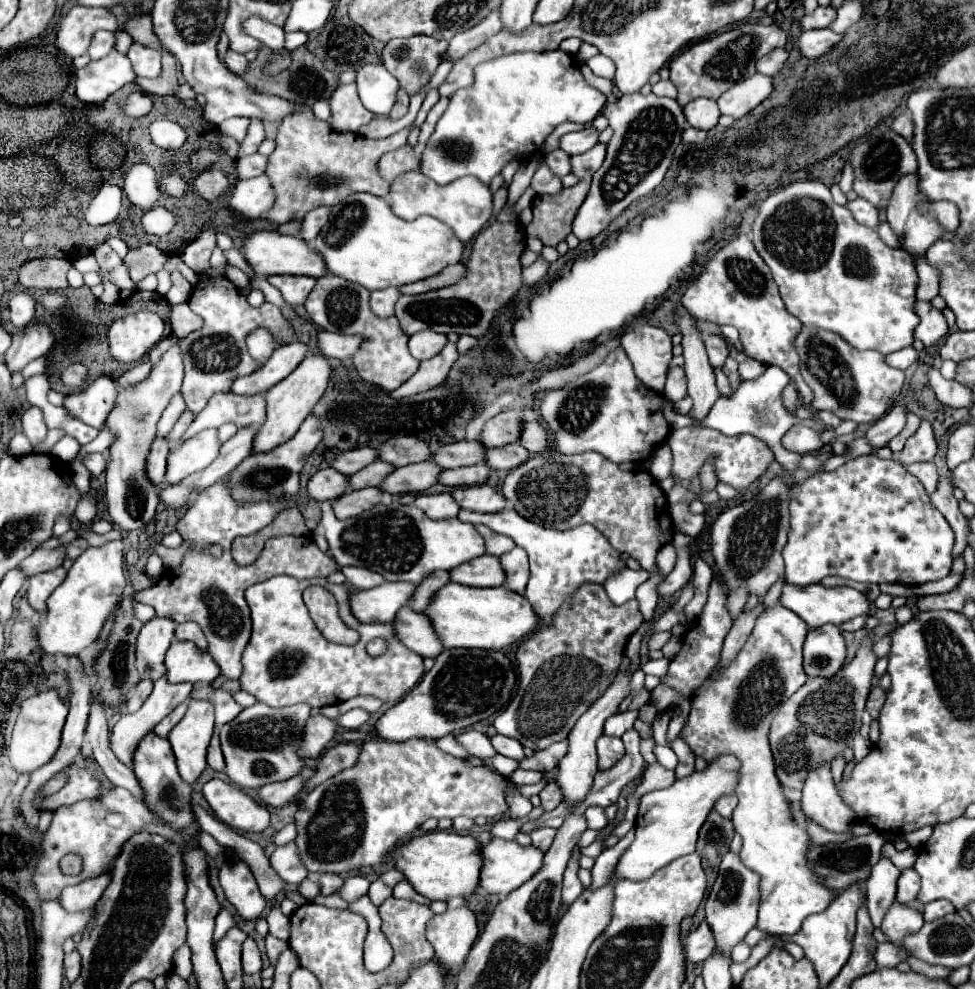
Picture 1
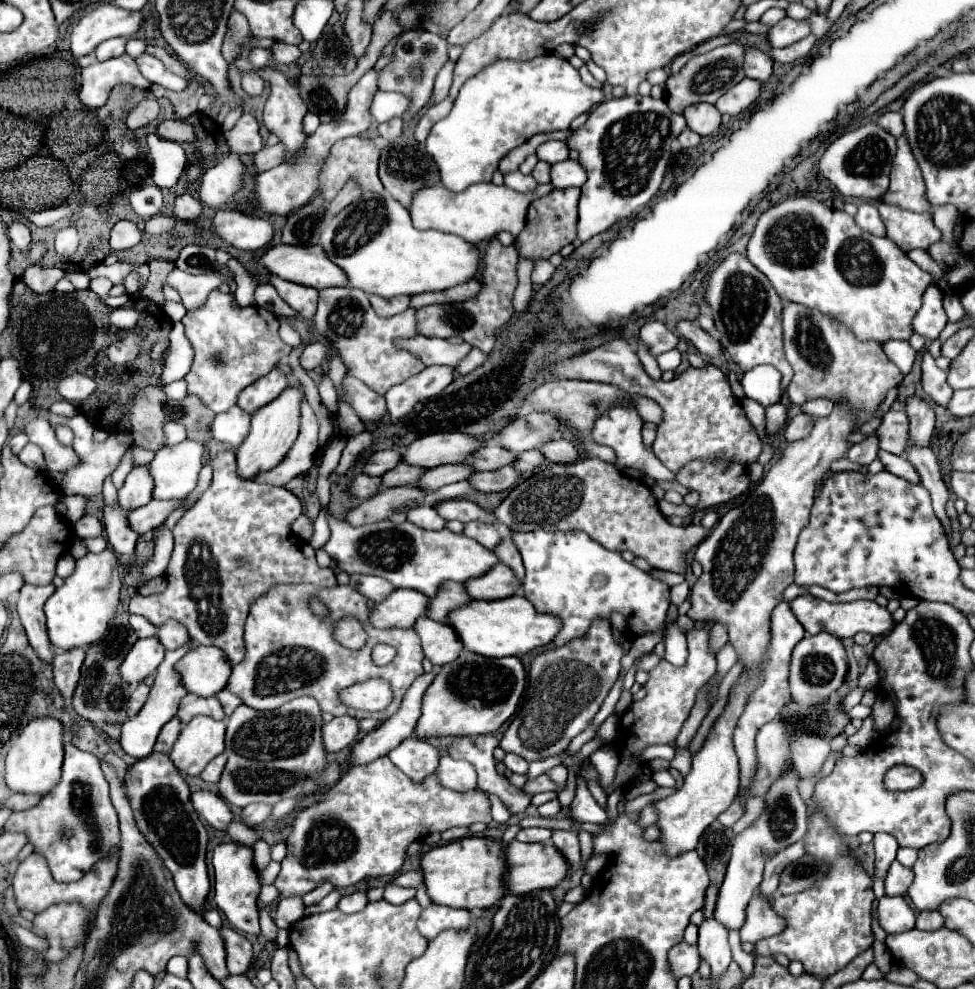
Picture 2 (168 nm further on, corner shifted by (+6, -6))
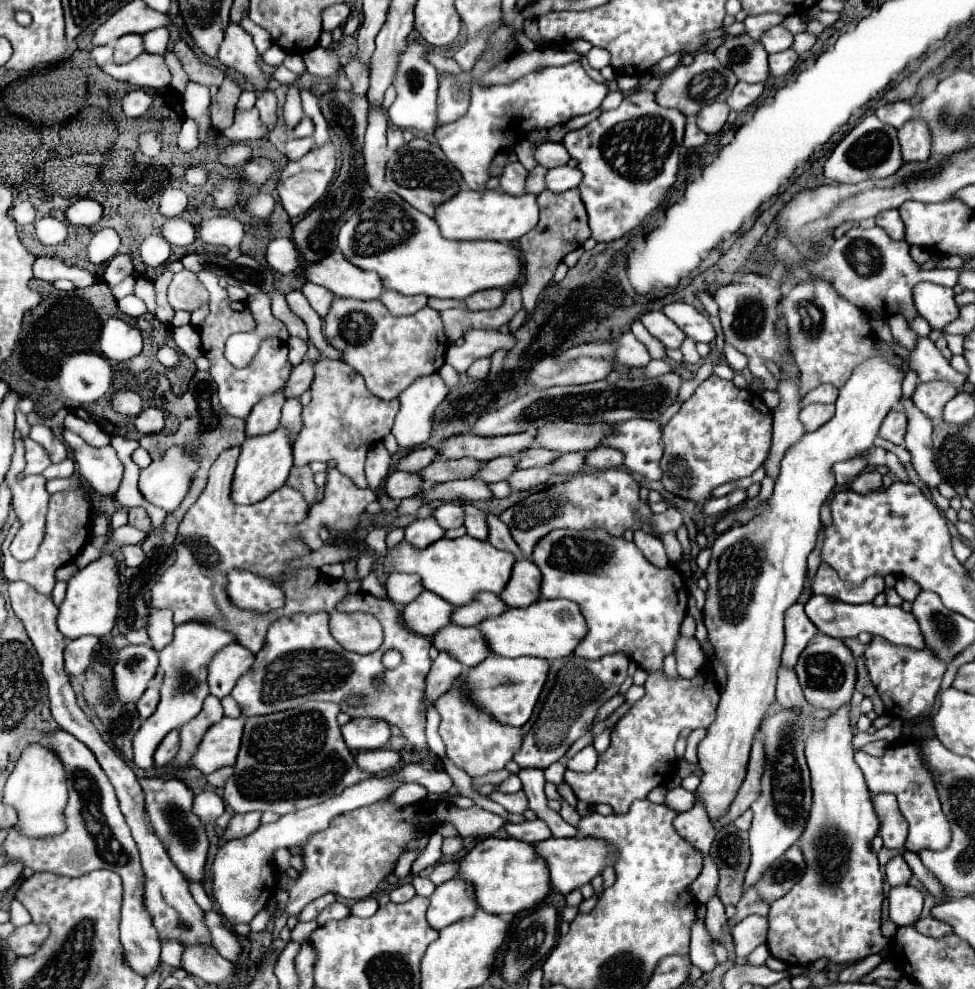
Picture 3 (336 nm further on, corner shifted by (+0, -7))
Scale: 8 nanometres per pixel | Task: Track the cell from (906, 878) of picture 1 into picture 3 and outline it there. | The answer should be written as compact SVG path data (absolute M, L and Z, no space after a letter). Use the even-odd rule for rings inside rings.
M894 856L894 858L886 864L886 880L890 882L890 886L908 884L910 878L912 878L912 870L908 868L908 864L904 862L902 856Z

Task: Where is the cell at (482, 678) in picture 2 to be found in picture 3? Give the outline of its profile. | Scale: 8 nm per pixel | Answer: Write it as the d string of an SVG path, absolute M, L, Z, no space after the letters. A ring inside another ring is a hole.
M492 654L476 668L470 668L468 672L464 672L458 680L466 684L474 704L492 712L492 716L500 724L524 726L528 718L532 716L534 706L538 704L538 698L548 678L548 670L550 670L550 662L544 658L514 658L512 660L512 658L502 658L502 656Z

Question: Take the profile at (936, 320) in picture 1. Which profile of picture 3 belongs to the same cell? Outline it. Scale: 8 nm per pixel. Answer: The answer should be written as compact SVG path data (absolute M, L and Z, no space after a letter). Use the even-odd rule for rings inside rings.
M920 282L912 290L914 306L920 316L928 320L932 330L944 330L958 316L958 306L954 302L954 290L932 282Z

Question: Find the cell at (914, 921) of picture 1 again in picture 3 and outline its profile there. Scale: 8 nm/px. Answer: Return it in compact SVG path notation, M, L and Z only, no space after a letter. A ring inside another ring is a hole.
M910 884L894 886L888 894L890 900L890 920L894 920L898 926L902 924L914 924L920 918L924 894Z

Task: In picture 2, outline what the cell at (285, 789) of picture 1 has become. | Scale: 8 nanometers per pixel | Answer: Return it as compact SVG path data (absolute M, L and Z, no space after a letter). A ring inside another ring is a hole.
M250 803L248 807L242 809L242 821L248 827L262 825L268 819L270 811L272 811L272 805L266 805L266 803Z

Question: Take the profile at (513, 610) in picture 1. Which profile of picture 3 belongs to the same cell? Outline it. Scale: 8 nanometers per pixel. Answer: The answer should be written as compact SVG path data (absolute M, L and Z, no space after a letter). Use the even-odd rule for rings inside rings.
M540 598L530 604L530 608L510 608L510 612L504 612L504 616L498 616L494 620L486 620L486 624L480 624L482 632L486 632L486 638L490 640L490 648L494 654L506 656L506 658L518 658L518 656L536 656L546 660L560 660L574 654L574 648L584 640L588 626L580 612L580 606L570 600L544 600Z

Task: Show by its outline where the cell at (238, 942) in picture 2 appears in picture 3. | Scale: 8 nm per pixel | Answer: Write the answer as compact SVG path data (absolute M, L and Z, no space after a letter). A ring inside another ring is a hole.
M208 910L208 912L204 912L204 922L206 922L206 928L210 932L210 942L214 944L214 948L224 958L228 958L230 962L236 962L242 948L240 948L240 942L236 940L236 936L234 936L234 932L230 932L222 924L222 916L214 910Z

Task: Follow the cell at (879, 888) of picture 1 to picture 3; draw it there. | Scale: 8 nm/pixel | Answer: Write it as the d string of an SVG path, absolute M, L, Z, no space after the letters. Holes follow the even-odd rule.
M876 794L874 810L880 820L880 836L886 848L902 848L908 836L908 822L902 818L894 794Z

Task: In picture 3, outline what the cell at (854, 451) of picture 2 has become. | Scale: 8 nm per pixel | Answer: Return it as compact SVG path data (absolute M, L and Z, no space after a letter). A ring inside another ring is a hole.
M856 456L852 460L844 460L840 464L834 464L832 474L836 478L836 486L848 486L862 470L866 470L866 460Z

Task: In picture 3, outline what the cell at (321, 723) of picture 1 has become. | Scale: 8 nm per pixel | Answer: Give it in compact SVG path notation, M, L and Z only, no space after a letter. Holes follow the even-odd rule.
M352 718L342 726L350 750L378 750L390 740L390 726L378 718Z

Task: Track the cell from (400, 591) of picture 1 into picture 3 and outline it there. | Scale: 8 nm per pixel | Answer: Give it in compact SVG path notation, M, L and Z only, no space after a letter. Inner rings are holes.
M424 590L422 596L418 596L418 600L404 606L402 620L406 620L406 624L410 624L414 632L432 638L446 624L450 624L454 608L454 604L442 600L440 596L434 596L434 592Z

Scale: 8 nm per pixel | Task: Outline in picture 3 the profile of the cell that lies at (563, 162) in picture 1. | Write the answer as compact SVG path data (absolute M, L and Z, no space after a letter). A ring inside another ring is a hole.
M534 166L528 172L528 178L526 178L526 194L540 194L542 190L546 190L544 174L546 174L546 168L542 168L542 166Z

